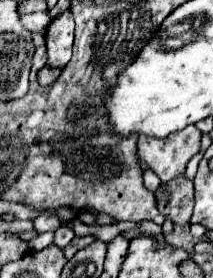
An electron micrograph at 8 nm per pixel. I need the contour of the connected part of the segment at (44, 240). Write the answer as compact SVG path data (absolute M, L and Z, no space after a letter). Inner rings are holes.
M40 233L40 235L36 235L34 239L30 239L28 241L28 245L30 245L30 249L34 249L34 251L38 251L38 249L44 249L44 247L48 247L50 243L54 241L54 233Z

